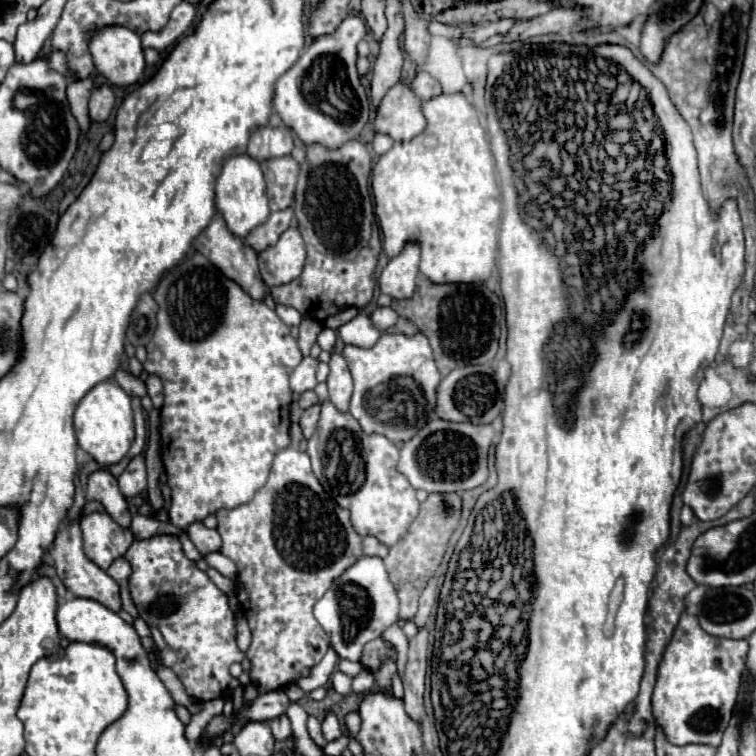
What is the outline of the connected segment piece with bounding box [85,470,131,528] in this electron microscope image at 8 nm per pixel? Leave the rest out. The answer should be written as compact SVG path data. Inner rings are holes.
M95 470L89 474L87 482L87 500L97 500L105 506L109 516L127 528L131 524L131 514L127 514L127 500L119 494L117 480L107 470Z

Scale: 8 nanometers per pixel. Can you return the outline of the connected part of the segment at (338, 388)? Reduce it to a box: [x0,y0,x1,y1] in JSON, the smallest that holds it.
[327,352,353,412]

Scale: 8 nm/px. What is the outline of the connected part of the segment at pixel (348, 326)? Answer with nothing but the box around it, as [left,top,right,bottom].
[337,314,381,348]

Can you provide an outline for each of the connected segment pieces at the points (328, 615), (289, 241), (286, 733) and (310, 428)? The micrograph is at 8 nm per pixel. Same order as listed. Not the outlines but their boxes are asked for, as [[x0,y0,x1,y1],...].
[[313,556,399,662],[259,226,305,290],[269,714,291,740],[299,404,321,438]]

